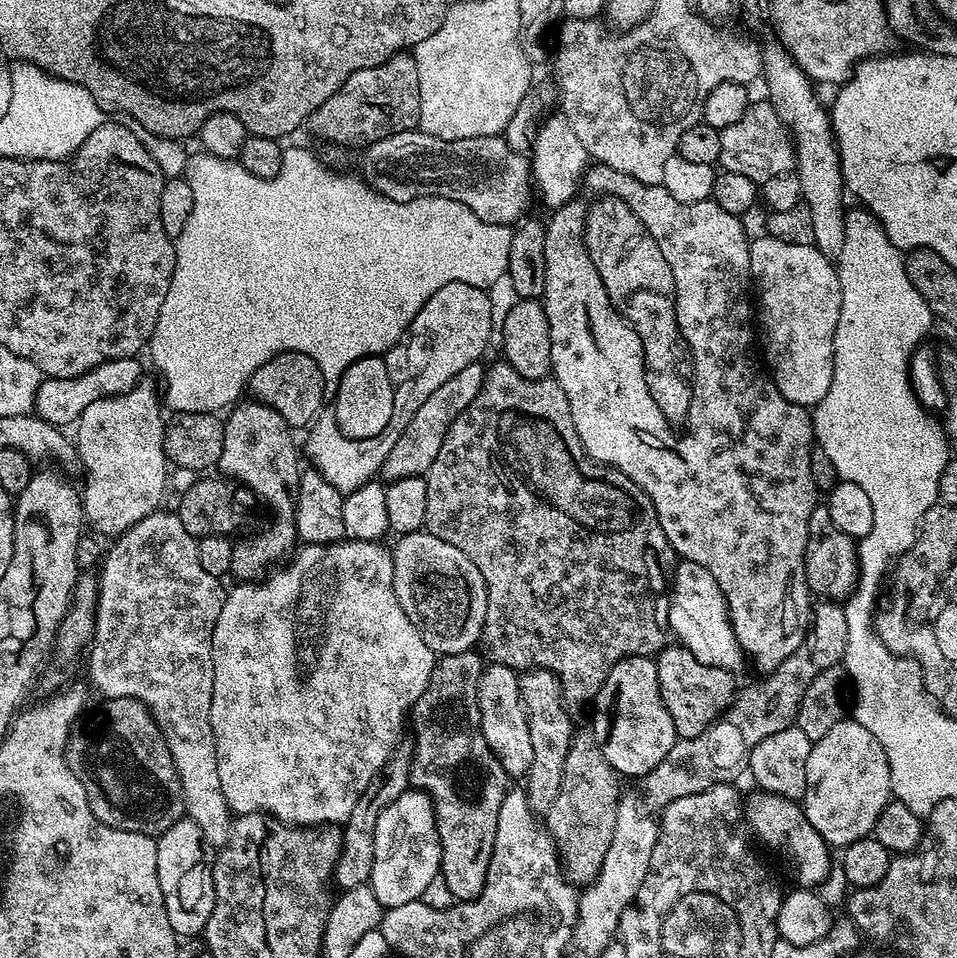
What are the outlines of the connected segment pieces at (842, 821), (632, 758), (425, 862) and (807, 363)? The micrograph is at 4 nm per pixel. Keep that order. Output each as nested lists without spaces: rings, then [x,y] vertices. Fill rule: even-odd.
[[[845,718],[826,734],[826,738],[815,741],[810,750],[810,758],[806,758],[806,794],[802,801],[802,807],[810,826],[822,834],[822,838],[829,846],[836,850],[842,850],[850,842],[858,842],[858,838],[869,835],[872,827],[878,822],[878,814],[893,799],[892,779],[890,778],[890,766],[886,758],[886,750],[854,718]]]
[[[627,656],[619,660],[596,695],[594,707],[596,713],[592,716],[590,731],[606,762],[610,762],[621,777],[647,776],[676,745],[674,718],[670,718],[670,710],[666,710],[662,702],[656,661],[651,656]]]
[[[419,790],[403,792],[378,814],[378,826],[374,830],[374,870],[370,886],[381,909],[406,906],[406,902],[421,899],[423,890],[439,872],[440,839],[432,799]]]
[[[761,234],[750,243],[750,266],[755,287],[760,287],[758,328],[762,333],[763,363],[785,398],[814,406],[830,390],[834,374],[834,330],[842,310],[836,264],[811,244],[791,244]]]

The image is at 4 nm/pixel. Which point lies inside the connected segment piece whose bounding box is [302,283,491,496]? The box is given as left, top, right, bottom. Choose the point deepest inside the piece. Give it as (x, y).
(452, 330)

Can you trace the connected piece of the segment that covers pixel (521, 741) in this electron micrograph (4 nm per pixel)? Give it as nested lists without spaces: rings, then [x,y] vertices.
[[[489,663],[478,682],[478,702],[480,703],[480,725],[484,737],[492,748],[492,753],[502,762],[509,777],[523,777],[534,758],[530,747],[530,726],[520,697],[520,677],[517,669],[504,664]]]

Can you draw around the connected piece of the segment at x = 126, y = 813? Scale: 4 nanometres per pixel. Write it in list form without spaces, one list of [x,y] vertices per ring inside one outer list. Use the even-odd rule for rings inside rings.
[[[114,696],[104,703],[104,780],[100,776],[87,777],[84,789],[88,795],[88,804],[104,824],[112,828],[121,828],[127,832],[141,832],[153,838],[159,837],[174,826],[174,822],[185,819],[184,795],[182,782],[178,778],[178,770],[174,766],[174,758],[170,754],[170,746],[166,746],[166,738],[156,725],[152,711],[141,700]]]

